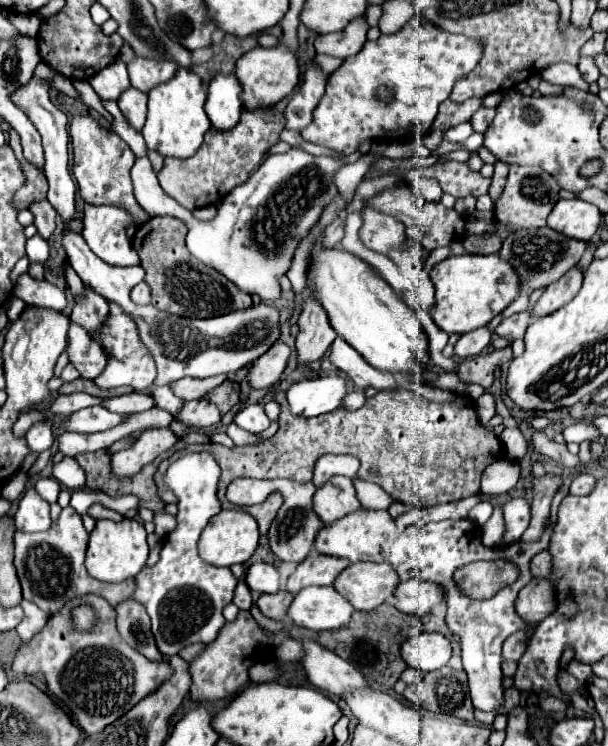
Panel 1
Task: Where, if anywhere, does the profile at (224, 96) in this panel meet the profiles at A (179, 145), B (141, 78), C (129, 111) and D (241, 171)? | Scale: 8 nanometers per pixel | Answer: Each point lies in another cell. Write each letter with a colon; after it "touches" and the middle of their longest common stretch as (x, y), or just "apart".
A: touches (204, 107)
B: apart
C: apart
D: touches (230, 127)

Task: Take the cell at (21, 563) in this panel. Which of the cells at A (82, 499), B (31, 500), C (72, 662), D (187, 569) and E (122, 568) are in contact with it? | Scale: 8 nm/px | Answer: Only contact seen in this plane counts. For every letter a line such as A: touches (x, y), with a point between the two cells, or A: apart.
A: touches (75, 510)
B: touches (35, 532)
C: touches (101, 597)
D: touches (132, 589)
E: touches (95, 578)

